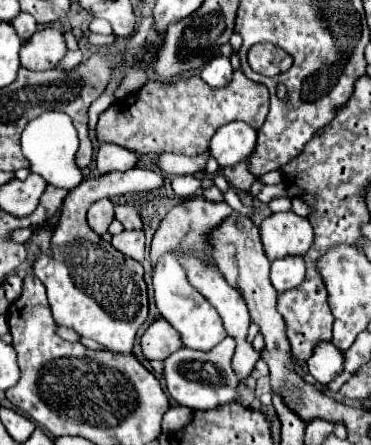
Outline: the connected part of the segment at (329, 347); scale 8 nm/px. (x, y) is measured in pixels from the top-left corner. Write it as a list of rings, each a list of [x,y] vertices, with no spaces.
[[[325,342],[319,344],[313,356],[307,362],[309,374],[321,384],[327,386],[331,380],[335,380],[343,372],[343,352],[337,350],[333,344]]]

